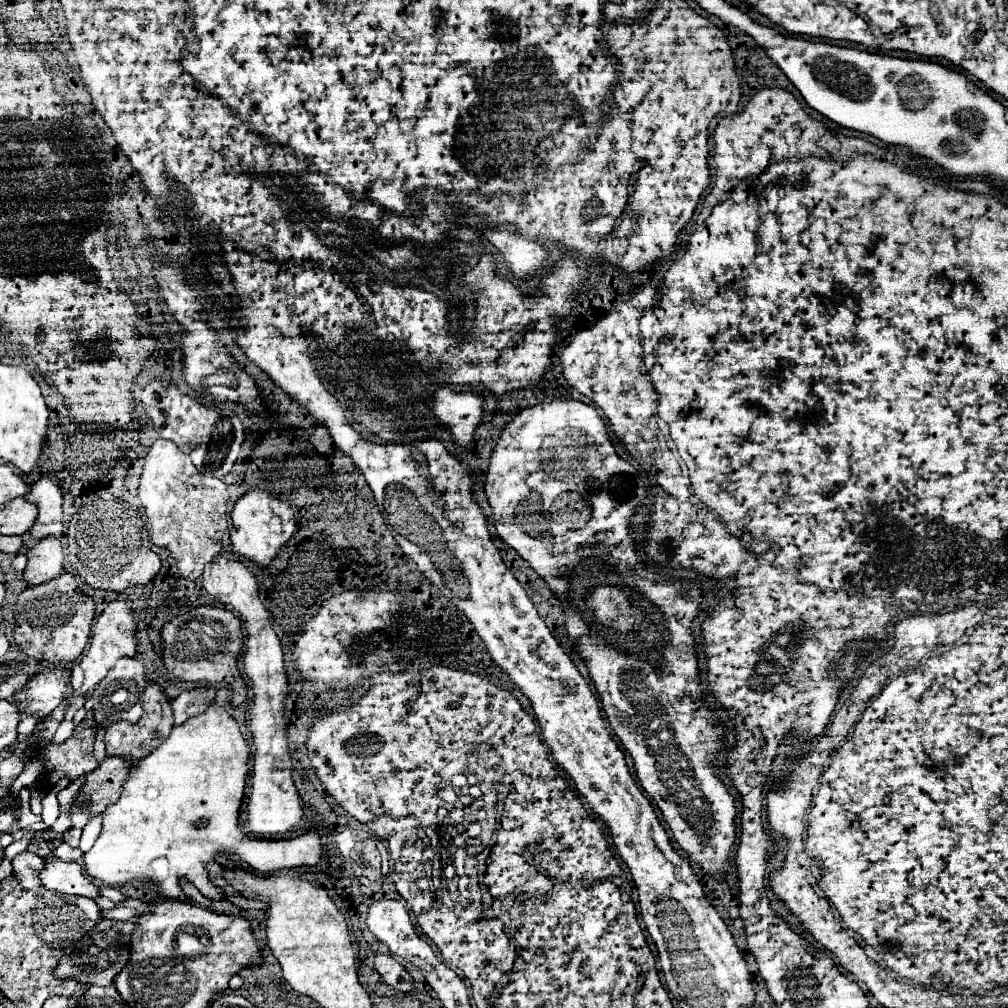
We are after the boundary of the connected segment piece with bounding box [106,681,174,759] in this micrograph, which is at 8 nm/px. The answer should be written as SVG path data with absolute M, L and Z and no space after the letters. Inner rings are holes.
M156 681L148 683L148 687L144 691L142 707L144 707L144 713L138 719L138 723L118 721L118 723L108 727L108 731L106 731L106 751L108 751L108 755L124 755L128 759L140 759L140 757L150 755L152 749L156 749L170 735L170 731L174 727L174 719L172 719L170 699L166 697L160 683L156 683Z

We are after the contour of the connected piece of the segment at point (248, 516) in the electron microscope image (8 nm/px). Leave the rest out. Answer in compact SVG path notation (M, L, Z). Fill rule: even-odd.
M250 489L244 493L232 509L232 527L230 527L230 547L240 557L246 557L250 561L256 561L258 565L268 565L270 559L276 555L276 551L290 539L292 527L296 527L294 509L292 505L280 501L278 497L272 497L264 489Z

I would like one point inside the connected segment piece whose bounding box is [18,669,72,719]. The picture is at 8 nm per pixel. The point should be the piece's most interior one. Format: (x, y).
(45, 691)

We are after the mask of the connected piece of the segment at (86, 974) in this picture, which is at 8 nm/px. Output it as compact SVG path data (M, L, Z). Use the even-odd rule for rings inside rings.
M112 919L100 921L88 935L84 935L84 939L80 939L80 943L76 943L74 953L64 957L60 967L56 967L56 975L78 979L80 983L90 983L100 987L112 985L114 977L130 961L130 937L134 929L136 929L136 923L132 921L112 921Z

